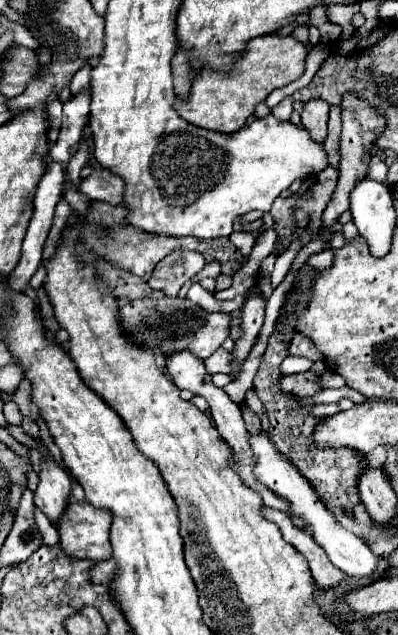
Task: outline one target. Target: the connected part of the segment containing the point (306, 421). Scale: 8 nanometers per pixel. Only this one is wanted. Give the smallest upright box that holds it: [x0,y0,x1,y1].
[254,325,364,513]

